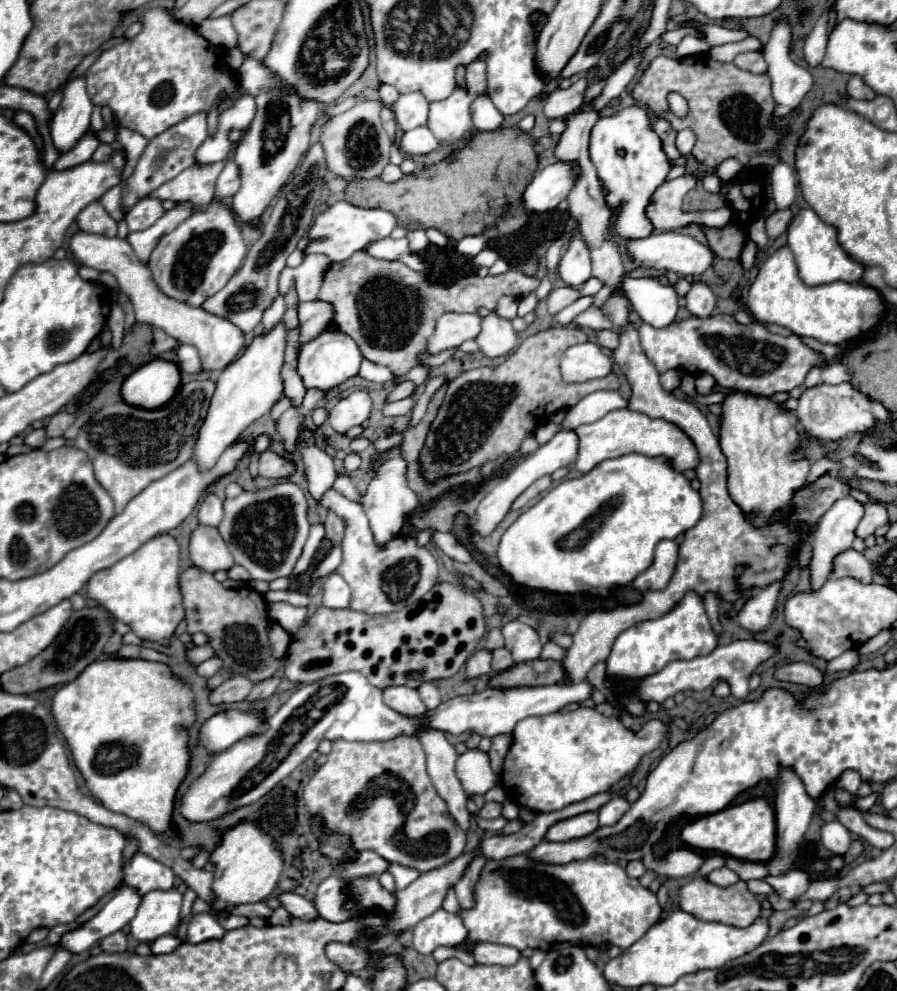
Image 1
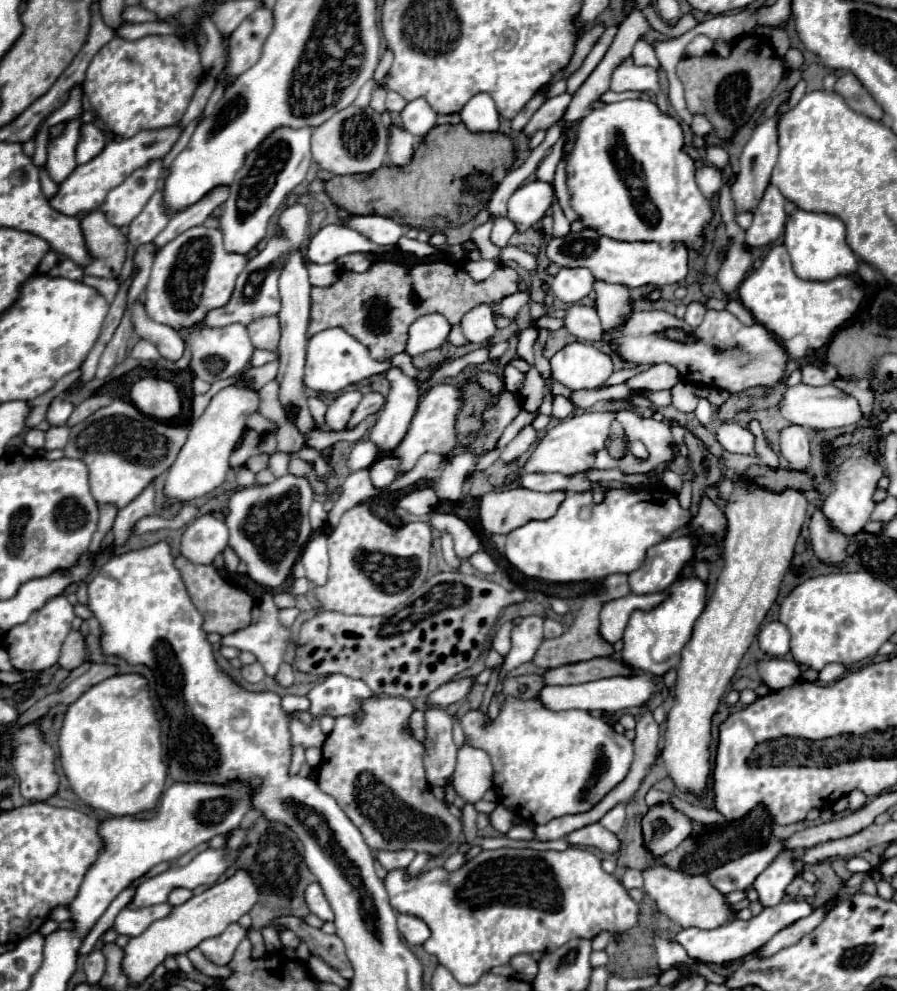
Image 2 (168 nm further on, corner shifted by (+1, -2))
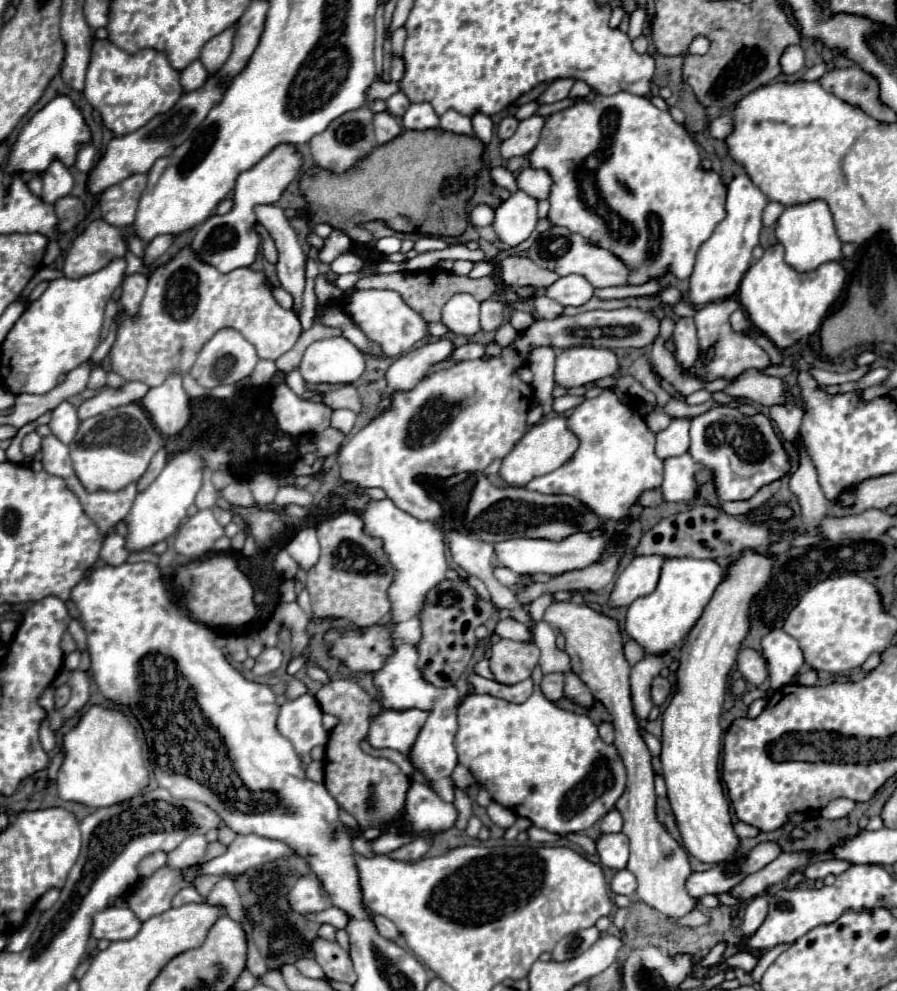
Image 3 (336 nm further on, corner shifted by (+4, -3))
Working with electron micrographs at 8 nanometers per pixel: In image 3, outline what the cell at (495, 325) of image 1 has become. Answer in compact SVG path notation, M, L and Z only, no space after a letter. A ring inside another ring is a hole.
M454 294L442 308L442 324L460 336L472 336L480 330L480 302L472 294Z

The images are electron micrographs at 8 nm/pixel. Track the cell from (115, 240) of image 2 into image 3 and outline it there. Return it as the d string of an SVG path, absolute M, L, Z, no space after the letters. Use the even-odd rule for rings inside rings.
M94 220L74 240L66 254L62 272L66 278L82 278L102 270L124 254L126 246L122 242L122 230L104 220Z

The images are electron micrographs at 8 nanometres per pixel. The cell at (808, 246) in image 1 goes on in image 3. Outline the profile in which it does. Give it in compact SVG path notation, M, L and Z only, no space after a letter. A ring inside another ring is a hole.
M824 200L786 206L776 222L776 238L786 248L786 262L798 272L816 270L820 264L842 258L842 242L836 234L832 214Z

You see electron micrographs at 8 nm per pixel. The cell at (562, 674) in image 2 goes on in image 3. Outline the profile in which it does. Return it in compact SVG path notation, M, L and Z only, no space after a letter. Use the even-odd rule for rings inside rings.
M656 676L654 682L652 682L652 700L656 706L662 706L664 700L670 696L672 692L672 684L668 678L662 678L662 676Z

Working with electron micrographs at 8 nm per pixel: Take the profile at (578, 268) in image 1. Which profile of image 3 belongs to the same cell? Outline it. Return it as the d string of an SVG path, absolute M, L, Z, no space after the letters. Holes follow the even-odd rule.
M570 274L548 286L546 296L562 306L582 306L594 296L594 286L586 278Z

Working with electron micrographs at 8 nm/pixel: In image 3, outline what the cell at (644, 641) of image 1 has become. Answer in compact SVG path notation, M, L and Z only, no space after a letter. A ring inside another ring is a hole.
M666 558L664 566L660 570L660 580L656 590L646 596L646 598L638 598L628 606L628 614L626 614L626 632L632 640L636 640L640 646L644 646L644 650L648 654L664 654L668 650L672 650L676 644L680 644L688 630L692 630L692 626L696 624L696 618L700 618L700 610L704 610L704 606L710 602L716 586L722 582L722 568L718 562L714 560L696 560L696 558Z

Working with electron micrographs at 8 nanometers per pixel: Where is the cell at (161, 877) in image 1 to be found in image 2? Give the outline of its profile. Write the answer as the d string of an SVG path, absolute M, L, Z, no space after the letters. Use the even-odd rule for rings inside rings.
M173 889L171 893L169 893L169 903L171 905L181 905L181 903L185 903L187 899L191 899L193 897L193 893L189 891L189 889Z

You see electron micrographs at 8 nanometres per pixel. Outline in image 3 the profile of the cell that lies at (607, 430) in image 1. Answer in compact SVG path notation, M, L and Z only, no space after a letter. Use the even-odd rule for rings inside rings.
M550 416L546 420L542 418L542 422L530 426L526 434L518 440L514 450L508 456L504 456L498 476L510 486L526 486L532 478L544 476L560 468L564 462L568 462L576 452L576 448L578 448L578 438L566 428L564 416Z

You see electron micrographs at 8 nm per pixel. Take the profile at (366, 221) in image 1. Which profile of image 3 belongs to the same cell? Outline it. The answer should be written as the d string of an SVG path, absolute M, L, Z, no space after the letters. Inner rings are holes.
M388 236L388 238L380 238L376 242L376 250L380 250L382 254L394 254L394 252L400 252L400 244L402 244L400 238Z

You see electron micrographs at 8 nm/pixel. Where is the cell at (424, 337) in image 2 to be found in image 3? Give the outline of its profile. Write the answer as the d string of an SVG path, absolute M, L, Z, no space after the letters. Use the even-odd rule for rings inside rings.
M348 288L344 292L344 312L352 318L352 322L368 336L368 340L376 342L382 348L384 356L400 356L408 352L418 340L426 338L426 322L416 314L394 290L356 290Z

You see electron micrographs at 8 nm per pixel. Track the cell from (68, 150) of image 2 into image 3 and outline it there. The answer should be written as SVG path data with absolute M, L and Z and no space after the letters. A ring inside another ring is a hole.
M52 162L52 166L42 176L42 182L44 182L42 202L46 204L56 204L60 198L68 196L74 186L72 174L62 162Z

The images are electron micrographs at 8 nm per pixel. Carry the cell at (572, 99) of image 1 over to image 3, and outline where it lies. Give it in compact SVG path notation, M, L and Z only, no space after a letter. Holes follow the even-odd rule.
M530 116L528 120L522 120L518 124L518 130L514 132L514 136L508 138L506 142L502 142L502 146L500 146L502 158L510 160L514 156L526 156L536 146L542 126L544 126L542 116Z

